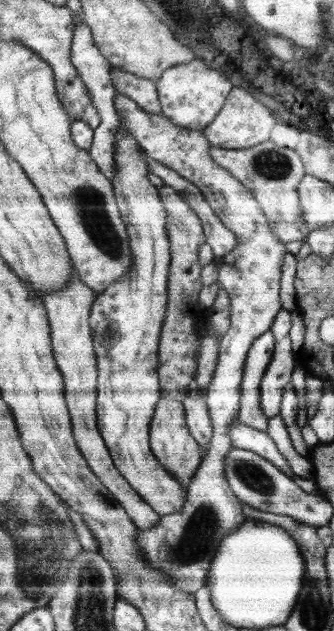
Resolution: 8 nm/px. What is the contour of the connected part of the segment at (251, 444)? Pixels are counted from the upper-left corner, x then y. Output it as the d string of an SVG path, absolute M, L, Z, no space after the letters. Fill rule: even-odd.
M240 419L235 420L227 435L231 439L232 447L234 449L247 450L255 455L263 456L263 458L269 460L269 462L275 464L275 467L279 468L284 473L291 473L289 463L287 459L281 455L281 452L277 449L277 445L269 434L265 431L259 431L254 427L243 424Z

